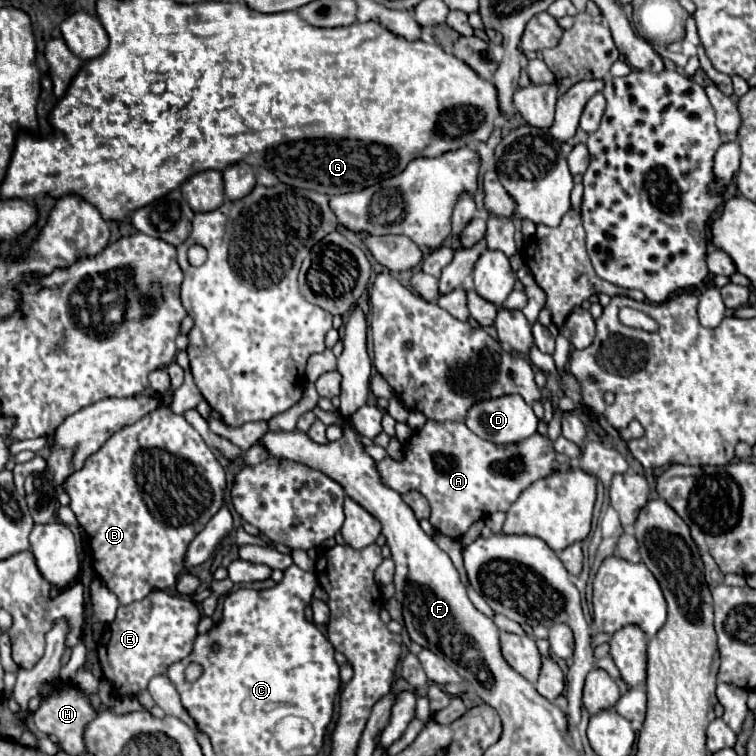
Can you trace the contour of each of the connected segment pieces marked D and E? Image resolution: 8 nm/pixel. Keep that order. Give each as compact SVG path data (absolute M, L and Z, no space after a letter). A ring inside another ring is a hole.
M516 394L474 404L470 408L470 412L466 414L464 422L476 436L480 436L488 442L494 442L494 444L510 444L510 442L526 440L532 434L536 434L536 426L538 426L538 418L534 416L532 406L528 406L522 400L522 396L516 396Z
M154 590L144 600L120 606L116 620L106 626L98 640L98 658L104 678L112 682L114 696L134 696L146 690L150 678L166 674L172 662L182 660L192 652L200 610L190 598L170 596Z

